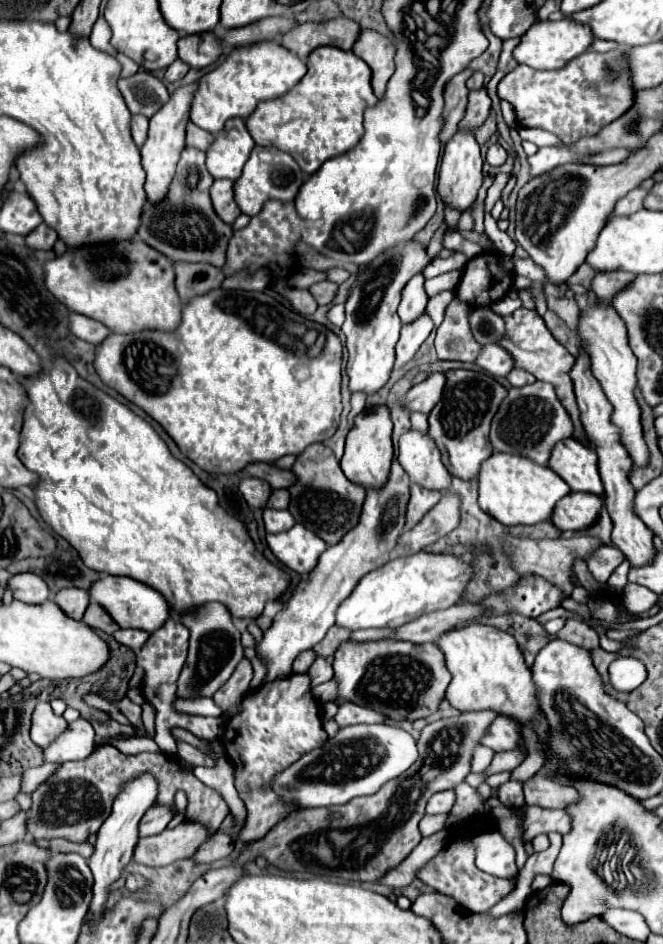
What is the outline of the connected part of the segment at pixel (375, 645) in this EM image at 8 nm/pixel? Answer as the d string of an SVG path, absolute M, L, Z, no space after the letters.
M344 642L334 654L338 696L380 712L386 720L418 720L434 714L446 696L450 672L436 644L412 642Z

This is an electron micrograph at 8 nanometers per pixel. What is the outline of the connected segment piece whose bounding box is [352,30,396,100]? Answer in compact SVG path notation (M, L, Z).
M364 30L358 38L358 42L354 44L352 52L368 62L368 66L372 70L372 90L374 90L376 98L382 100L386 82L396 70L396 64L394 64L396 44L390 38L378 34L374 30Z

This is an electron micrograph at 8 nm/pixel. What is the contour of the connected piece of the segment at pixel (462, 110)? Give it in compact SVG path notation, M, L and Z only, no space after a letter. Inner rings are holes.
M452 76L446 82L442 96L444 96L444 112L442 112L444 126L442 126L442 132L440 132L440 144L446 144L450 134L454 134L454 130L458 128L458 122L466 114L466 104L468 104L466 82L462 84L462 78Z

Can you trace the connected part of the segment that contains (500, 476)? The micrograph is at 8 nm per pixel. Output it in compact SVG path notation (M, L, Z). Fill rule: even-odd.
M494 452L480 470L480 488L478 502L484 512L494 516L504 526L518 524L538 524L552 518L552 512L566 494L570 494L570 486L548 466L538 466L536 462L516 456Z

